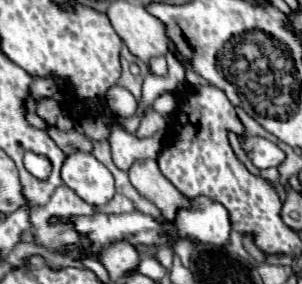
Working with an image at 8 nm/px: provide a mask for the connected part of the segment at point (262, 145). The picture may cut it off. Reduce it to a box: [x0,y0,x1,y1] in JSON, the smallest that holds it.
[242,135,286,169]

